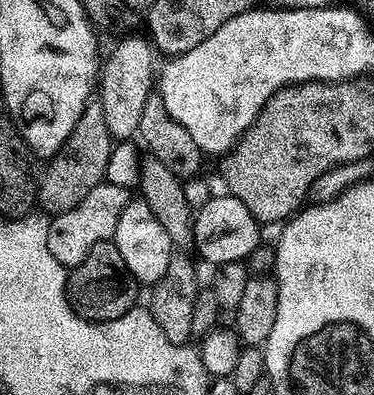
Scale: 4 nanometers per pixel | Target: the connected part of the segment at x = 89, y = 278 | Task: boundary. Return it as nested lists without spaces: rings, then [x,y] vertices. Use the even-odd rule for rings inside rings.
[[[112,241],[95,243],[95,247],[87,251],[87,259],[72,266],[67,273],[69,303],[86,321],[119,319],[119,315],[138,304],[137,289],[138,281],[133,278],[131,271],[127,271],[127,263],[123,263],[123,255],[119,255],[119,247],[115,247]]]

